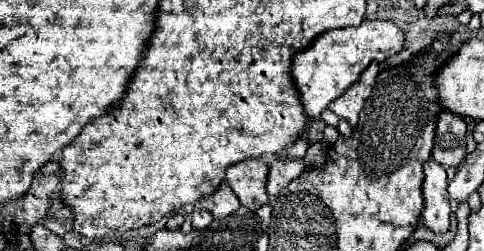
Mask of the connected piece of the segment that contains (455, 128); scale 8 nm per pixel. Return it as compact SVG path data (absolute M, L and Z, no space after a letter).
M441 111L435 127L435 145L431 157L443 167L457 167L465 157L467 143L467 123L459 115Z

